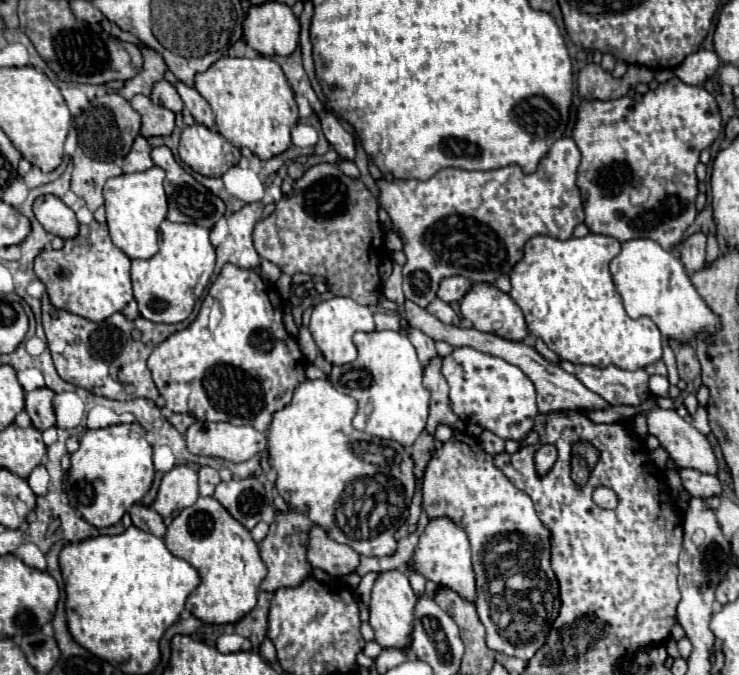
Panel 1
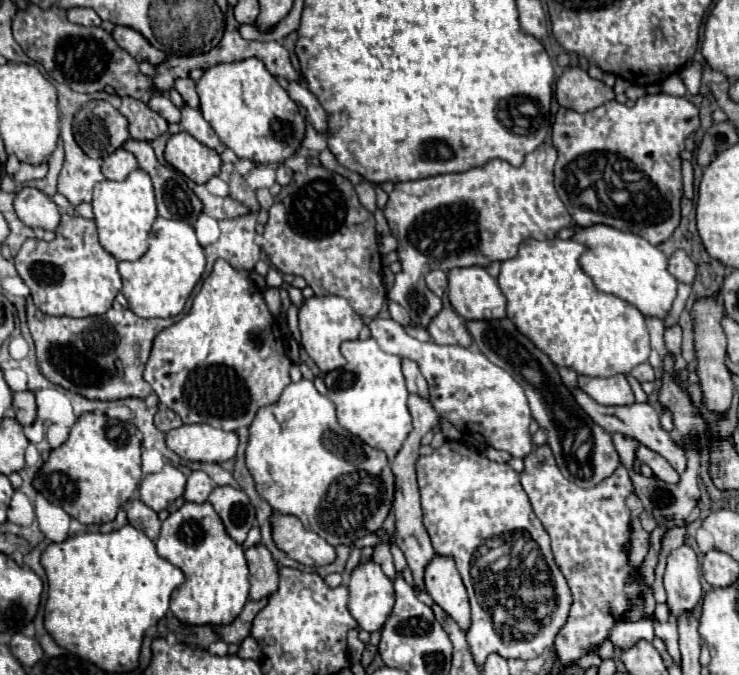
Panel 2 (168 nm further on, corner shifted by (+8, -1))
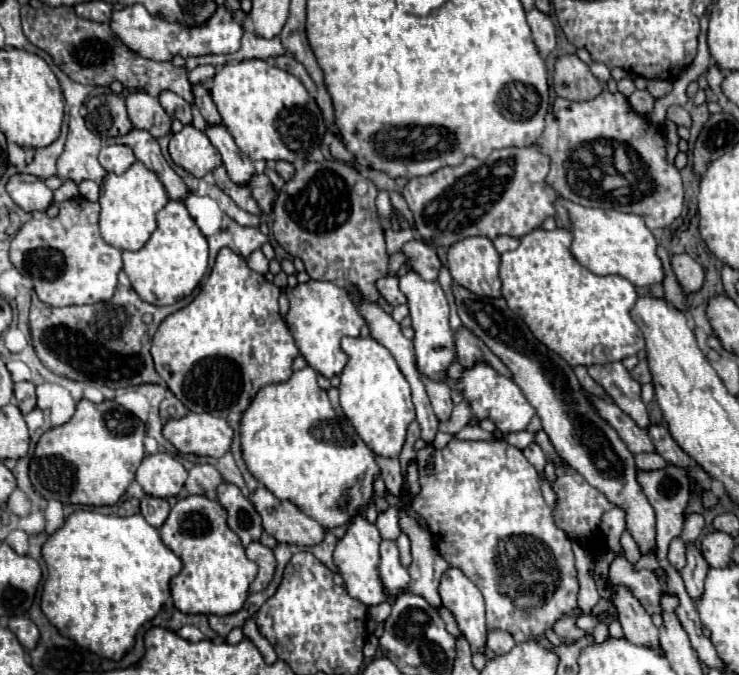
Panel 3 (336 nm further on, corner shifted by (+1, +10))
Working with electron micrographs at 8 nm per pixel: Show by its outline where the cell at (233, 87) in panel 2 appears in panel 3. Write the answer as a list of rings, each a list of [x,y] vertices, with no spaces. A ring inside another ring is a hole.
[[[262,59],[228,63],[214,77],[212,101],[216,103],[224,127],[232,133],[240,151],[252,159],[264,161],[296,161],[320,147],[326,133],[324,119],[314,97],[304,85],[274,65]]]

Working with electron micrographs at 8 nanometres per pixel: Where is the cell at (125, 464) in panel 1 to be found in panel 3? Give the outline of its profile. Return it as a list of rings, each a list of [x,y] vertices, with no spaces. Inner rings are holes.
[[[80,399],[76,403],[76,413],[68,423],[42,433],[34,451],[34,459],[30,461],[32,487],[46,501],[58,499],[64,505],[116,505],[126,487],[134,481],[134,473],[144,459],[144,435],[144,423],[116,401],[104,401],[96,405],[88,399]]]

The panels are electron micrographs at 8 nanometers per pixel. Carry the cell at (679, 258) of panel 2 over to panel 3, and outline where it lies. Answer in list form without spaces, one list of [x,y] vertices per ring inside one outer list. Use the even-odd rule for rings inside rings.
[[[686,253],[674,255],[672,269],[674,269],[674,275],[676,275],[684,295],[700,291],[700,287],[704,283],[704,269],[690,255],[686,255]]]

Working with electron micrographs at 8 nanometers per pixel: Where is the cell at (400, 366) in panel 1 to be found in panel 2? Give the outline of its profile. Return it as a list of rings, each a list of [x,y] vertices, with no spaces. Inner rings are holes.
[[[373,338],[349,340],[341,344],[341,354],[345,356],[347,364],[325,376],[327,396],[337,406],[339,424],[369,446],[383,450],[389,460],[393,460],[413,428],[407,408],[409,392],[401,372],[401,356],[383,352]]]

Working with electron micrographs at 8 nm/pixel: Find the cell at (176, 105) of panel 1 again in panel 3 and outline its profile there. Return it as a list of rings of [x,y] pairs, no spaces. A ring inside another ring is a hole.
[[[162,91],[160,93],[160,103],[166,109],[166,113],[172,119],[178,119],[182,125],[192,123],[192,111],[190,111],[190,103],[186,103],[180,95],[172,93],[172,91]]]

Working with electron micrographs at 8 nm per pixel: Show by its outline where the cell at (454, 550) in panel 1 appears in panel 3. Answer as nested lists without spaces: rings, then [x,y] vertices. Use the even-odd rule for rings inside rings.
[[[450,567],[440,583],[440,597],[444,607],[454,615],[460,633],[470,643],[472,653],[486,651],[486,617],[484,597],[468,577],[456,567]]]

